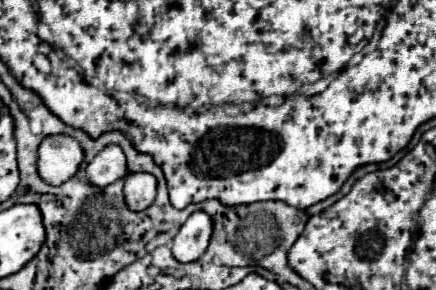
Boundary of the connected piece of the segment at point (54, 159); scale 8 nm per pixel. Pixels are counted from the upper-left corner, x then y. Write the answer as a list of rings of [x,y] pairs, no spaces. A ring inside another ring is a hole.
[[[65,134],[47,136],[39,146],[39,176],[49,184],[59,186],[73,178],[83,158],[85,152],[75,138]]]

